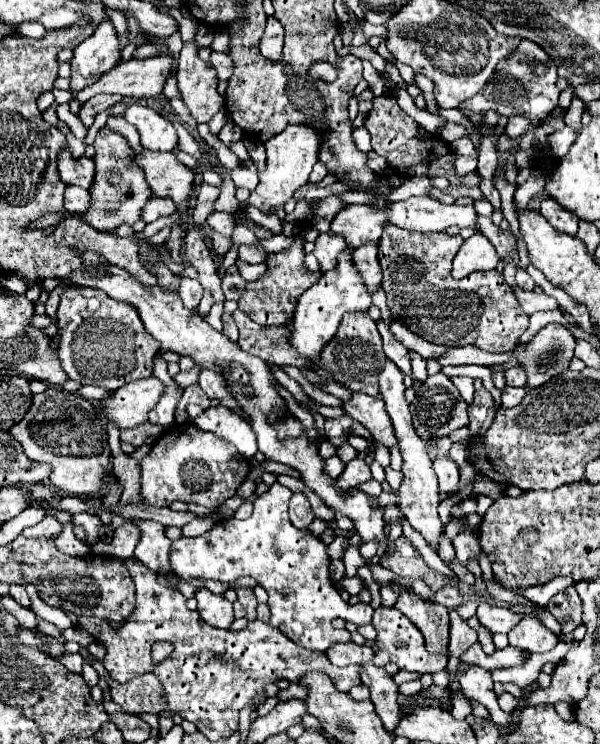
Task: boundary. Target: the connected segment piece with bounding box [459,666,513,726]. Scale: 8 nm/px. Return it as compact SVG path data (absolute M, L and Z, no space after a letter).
M479 666L467 668L459 676L459 690L463 692L465 698L483 704L489 710L491 718L495 722L499 720L499 726L513 724L513 718L509 714L505 714L497 704L497 696L493 692L493 680L491 680L491 674L487 670L483 670Z

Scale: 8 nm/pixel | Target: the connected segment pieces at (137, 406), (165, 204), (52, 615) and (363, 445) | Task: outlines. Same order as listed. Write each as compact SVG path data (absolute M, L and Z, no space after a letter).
M155 376L135 380L115 390L111 398L103 400L101 412L119 428L133 428L147 420L149 412L161 398L161 392L165 392L165 386Z
M151 196L149 202L145 204L145 208L141 210L141 218L143 218L145 224L149 224L149 222L161 218L161 216L171 216L175 210L177 210L177 206L171 200Z
M25 584L25 590L27 590L27 594L31 596L31 602L33 602L31 610L33 610L39 618L43 618L45 622L51 622L53 626L57 626L57 628L61 628L61 630L73 626L71 620L67 618L67 614L65 614L61 608L51 608L51 606L47 606L47 604L39 598L35 584Z
M347 434L347 442L355 448L355 450L363 450L363 452L367 452L367 450L373 450L373 442L369 442L369 440L365 440L365 438L361 438L361 436L357 436L357 434Z

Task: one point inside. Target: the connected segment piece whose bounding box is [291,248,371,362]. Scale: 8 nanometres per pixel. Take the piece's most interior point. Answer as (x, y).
(319, 311)

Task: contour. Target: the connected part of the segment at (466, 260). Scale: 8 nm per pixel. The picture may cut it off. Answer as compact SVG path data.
M473 234L463 242L455 260L453 260L453 278L461 280L471 272L487 272L499 264L499 256L493 244L483 234Z

